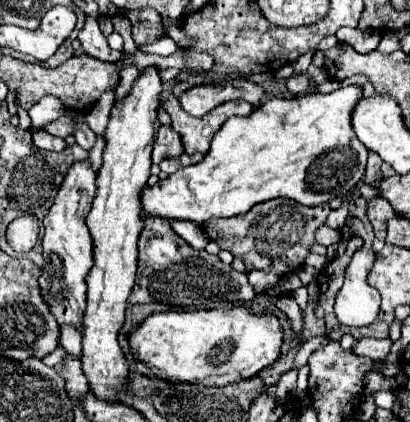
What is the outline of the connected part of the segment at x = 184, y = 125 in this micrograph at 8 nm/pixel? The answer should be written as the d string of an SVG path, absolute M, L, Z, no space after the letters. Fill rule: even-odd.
M168 96L162 106L172 116L172 128L180 134L182 144L184 144L184 152L186 154L196 154L196 152L206 154L210 148L212 136L222 128L222 124L232 114L250 114L252 112L252 104L248 104L248 102L236 100L234 104L222 104L220 108L208 112L202 118L186 114L174 96ZM234 104L238 108L234 108Z

